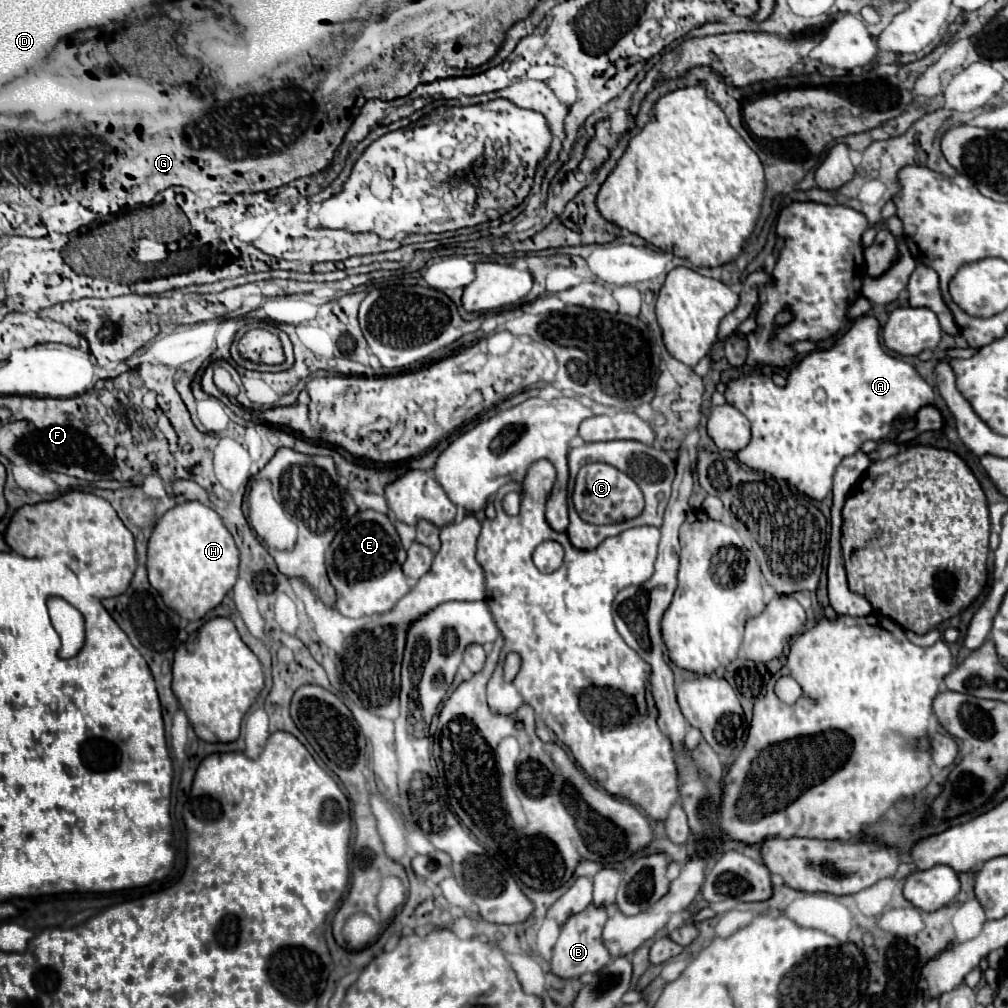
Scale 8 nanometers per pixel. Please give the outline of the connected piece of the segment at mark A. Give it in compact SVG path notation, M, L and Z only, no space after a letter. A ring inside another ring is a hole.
M864 315L856 319L852 323L852 331L840 337L830 349L812 351L808 357L798 361L790 369L784 387L778 387L766 375L744 375L730 379L724 391L726 403L742 411L744 415L748 413L748 421L752 423L752 439L744 449L736 453L738 461L748 465L750 469L770 473L776 479L784 479L810 499L822 501L832 491L834 471L844 457L854 455L868 439L884 439L892 431L892 425L898 417L910 417L922 405L932 403L932 389L924 383L922 377L916 375L916 369L912 365L887 353L880 344L879 332L880 323L876 321L876 317Z

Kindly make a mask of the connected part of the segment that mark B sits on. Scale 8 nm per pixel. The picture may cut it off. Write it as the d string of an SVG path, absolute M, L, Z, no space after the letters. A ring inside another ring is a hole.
M590 903L584 911L572 915L562 925L562 931L560 931L560 937L554 945L554 953L552 953L552 961L550 961L550 969L554 975L558 975L562 979L576 979L584 973L596 973L606 963L610 963L612 955L608 953L608 949L604 947L602 937L600 937L606 919L608 919L608 911Z

